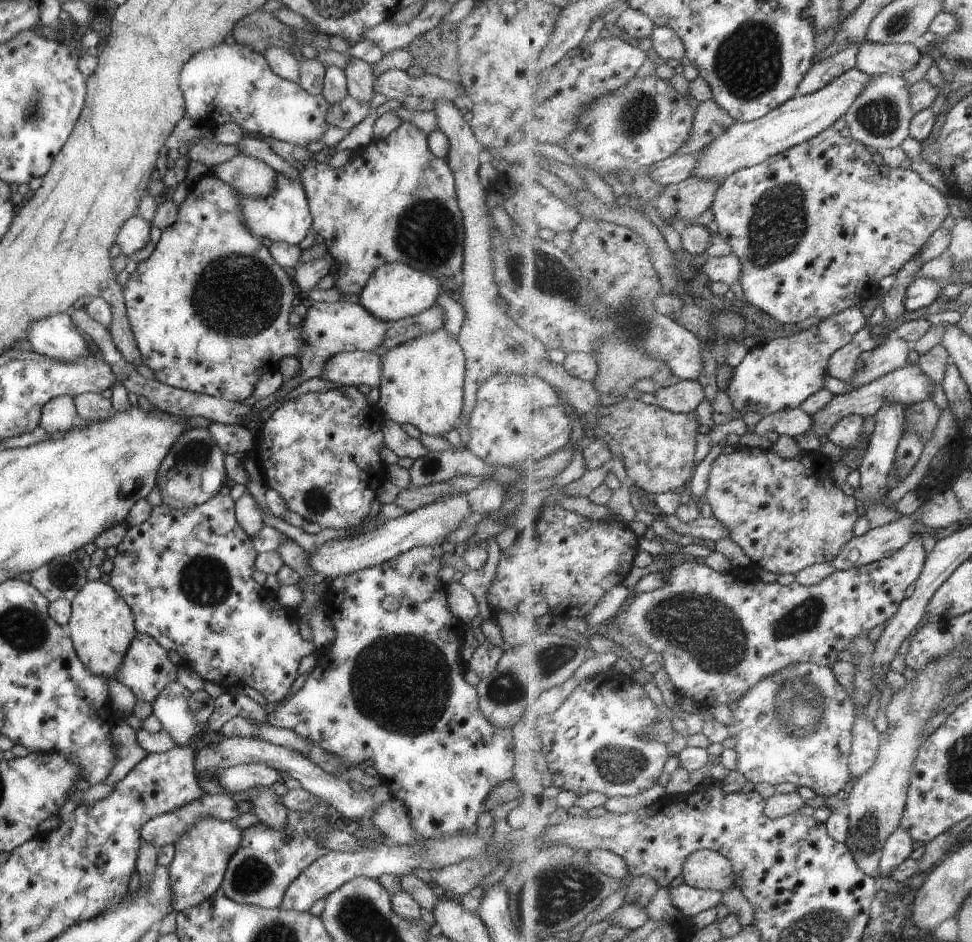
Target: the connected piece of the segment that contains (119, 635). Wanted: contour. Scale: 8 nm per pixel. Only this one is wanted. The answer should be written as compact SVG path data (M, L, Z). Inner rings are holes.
M99 580L87 581L70 600L67 631L81 664L91 674L107 679L107 684L115 679L125 651L136 633L131 609L111 585Z

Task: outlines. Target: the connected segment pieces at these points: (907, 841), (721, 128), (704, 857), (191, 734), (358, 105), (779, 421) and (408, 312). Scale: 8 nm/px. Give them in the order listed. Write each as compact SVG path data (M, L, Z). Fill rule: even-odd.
M899 827L893 835L887 839L886 847L883 849L883 856L880 863L881 879L892 876L894 870L899 868L906 860L912 858L913 838L905 830Z
M713 100L701 103L694 116L694 128L691 138L684 142L681 151L675 155L690 155L699 153L715 137L731 128L736 120L723 111L722 108Z
M702 850L686 860L684 882L700 889L729 890L736 883L734 864L717 851Z
M176 680L159 691L151 706L153 716L162 724L162 729L172 736L175 745L193 745L197 750L223 737L219 732L202 732L204 723L192 719L187 705L187 690Z
M345 95L345 98L338 103L328 105L325 122L329 126L336 126L341 130L350 131L369 114L368 109L369 103L364 103Z
M801 408L779 411L763 417L755 427L759 435L767 432L777 432L779 435L797 436L814 430L813 415L807 414Z
M401 263L378 266L366 280L358 295L358 303L375 318L390 322L419 314L431 307L439 294L439 282L434 276Z

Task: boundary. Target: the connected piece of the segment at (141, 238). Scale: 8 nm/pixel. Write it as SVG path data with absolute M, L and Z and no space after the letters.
M133 213L120 227L115 235L115 244L121 250L121 254L128 257L129 254L141 250L149 241L149 228L151 223L141 219Z

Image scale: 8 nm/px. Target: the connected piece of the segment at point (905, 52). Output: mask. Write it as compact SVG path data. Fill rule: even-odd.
M866 40L860 46L856 67L872 77L885 73L901 75L905 70L915 68L922 53L920 44L883 44Z

